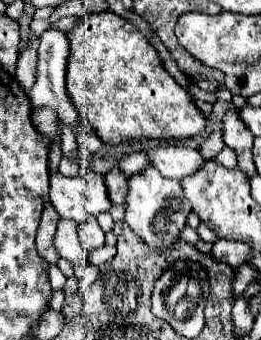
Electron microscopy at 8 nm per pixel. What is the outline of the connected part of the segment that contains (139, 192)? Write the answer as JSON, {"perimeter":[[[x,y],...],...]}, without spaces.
{"perimeter":[[[148,167],[128,177],[128,195],[126,195],[126,217],[124,221],[132,227],[132,231],[148,241],[148,245],[166,247],[180,237],[182,227],[186,225],[186,217],[190,213],[188,199],[180,189],[178,181],[168,181],[160,177],[156,169]]]}

